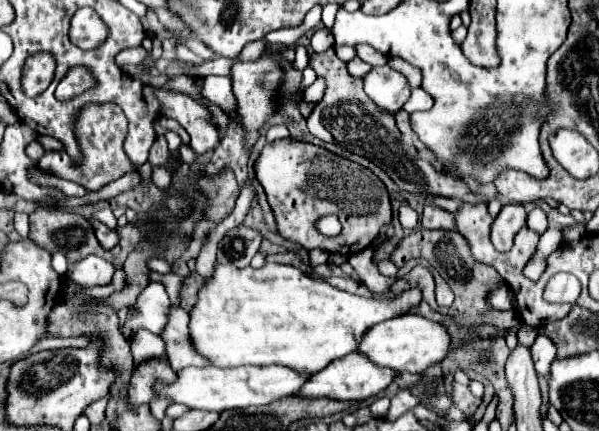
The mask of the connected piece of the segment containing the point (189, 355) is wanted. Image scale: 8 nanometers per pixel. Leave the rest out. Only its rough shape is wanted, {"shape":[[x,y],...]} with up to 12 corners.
{"shape":[[172,307],[162,333],[174,371],[208,367],[190,341],[188,313]]}

